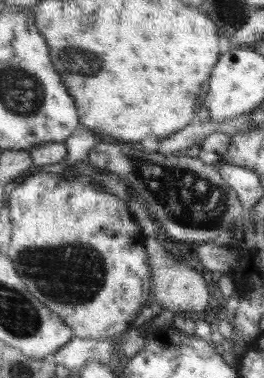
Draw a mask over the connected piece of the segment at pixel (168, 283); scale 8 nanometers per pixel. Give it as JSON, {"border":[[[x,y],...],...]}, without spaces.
{"border":[[[154,236],[148,237],[147,250],[151,254],[151,280],[153,299],[174,314],[190,314],[202,316],[204,306],[208,304],[208,288],[202,278],[192,266],[189,266],[177,254],[176,260],[168,255],[167,249]]]}

